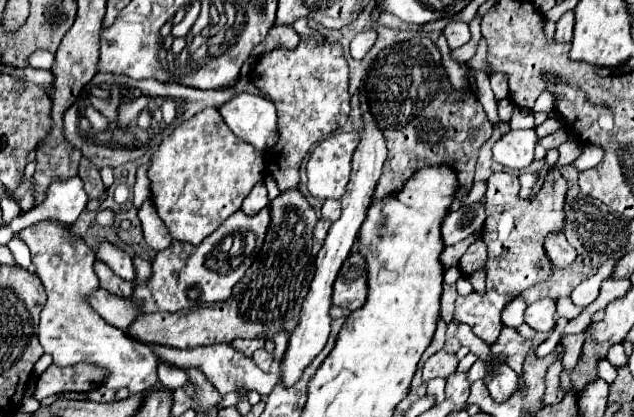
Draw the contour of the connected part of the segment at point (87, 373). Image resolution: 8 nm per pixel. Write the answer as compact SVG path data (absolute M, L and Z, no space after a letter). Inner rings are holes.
M53 363L39 375L33 395L37 401L41 401L49 395L65 393L65 391L85 393L97 389L103 379L105 379L105 371L89 363L77 363L71 367L59 367Z

